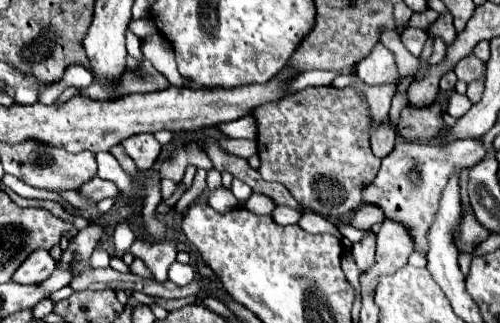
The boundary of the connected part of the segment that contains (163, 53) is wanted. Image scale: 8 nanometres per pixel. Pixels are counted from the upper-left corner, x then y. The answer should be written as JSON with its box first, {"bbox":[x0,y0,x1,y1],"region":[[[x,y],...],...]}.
{"bbox":[141,34,193,89],"region":[[[157,34],[149,37],[149,41],[143,41],[143,45],[141,45],[143,56],[149,59],[152,65],[162,75],[165,75],[172,85],[193,89],[193,85],[179,74],[174,52],[164,44],[163,38],[162,35]]]}

